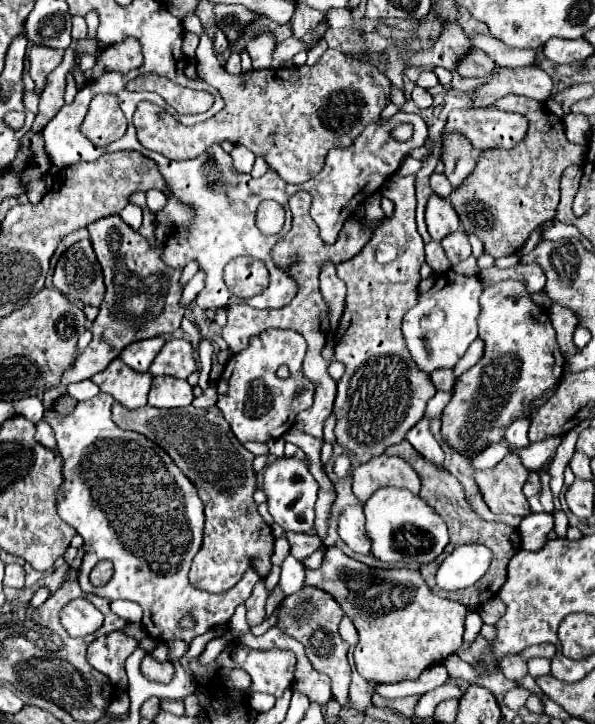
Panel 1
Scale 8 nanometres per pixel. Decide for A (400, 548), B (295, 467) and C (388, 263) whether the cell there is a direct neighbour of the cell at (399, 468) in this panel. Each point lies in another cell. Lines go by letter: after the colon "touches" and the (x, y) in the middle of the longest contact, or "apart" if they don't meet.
A: touches (392, 487)
B: apart
C: touches (372, 458)

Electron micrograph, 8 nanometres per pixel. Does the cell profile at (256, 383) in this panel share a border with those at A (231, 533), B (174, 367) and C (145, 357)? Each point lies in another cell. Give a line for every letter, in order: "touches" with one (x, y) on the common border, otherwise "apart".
A: touches (229, 426)
B: apart
C: apart

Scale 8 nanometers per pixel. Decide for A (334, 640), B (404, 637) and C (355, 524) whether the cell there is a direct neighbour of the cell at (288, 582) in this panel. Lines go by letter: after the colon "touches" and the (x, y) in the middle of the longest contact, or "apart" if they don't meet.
A: touches (296, 593)
B: touches (304, 577)
C: apart

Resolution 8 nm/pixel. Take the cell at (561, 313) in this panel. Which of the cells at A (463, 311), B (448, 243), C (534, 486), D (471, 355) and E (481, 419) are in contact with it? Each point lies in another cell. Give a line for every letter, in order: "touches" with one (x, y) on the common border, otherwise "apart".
A: apart
B: apart
C: apart
D: apart
E: touches (555, 334)

